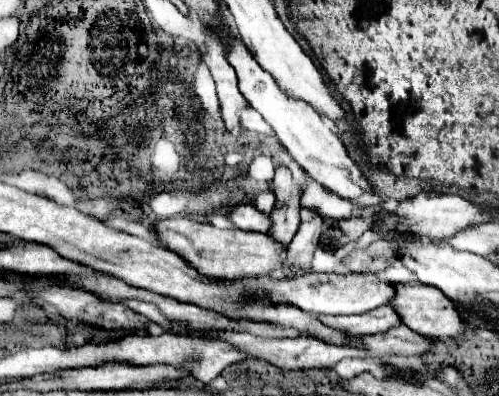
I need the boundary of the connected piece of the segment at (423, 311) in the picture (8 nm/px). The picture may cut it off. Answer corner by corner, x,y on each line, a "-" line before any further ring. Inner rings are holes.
395,283
397,295
391,301
399,313
399,317
403,319
403,323
427,337
435,337
435,339
445,339
445,337
459,337
465,335
467,331
467,323
461,317
457,303
447,299
439,289
435,287
427,287
423,283

